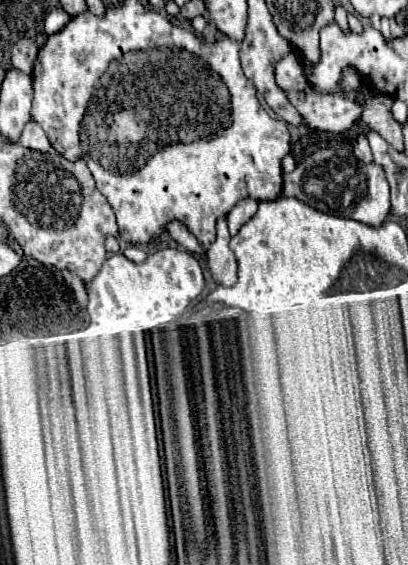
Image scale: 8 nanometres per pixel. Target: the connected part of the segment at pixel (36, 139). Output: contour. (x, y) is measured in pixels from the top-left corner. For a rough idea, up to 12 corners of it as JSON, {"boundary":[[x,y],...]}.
{"boundary":[[28,121],[20,143],[46,153],[52,145],[36,121]]}

